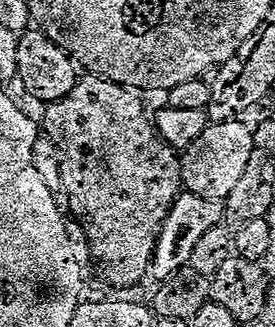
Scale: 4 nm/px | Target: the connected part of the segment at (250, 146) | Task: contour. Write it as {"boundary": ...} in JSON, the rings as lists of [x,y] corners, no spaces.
{"boundary":[[[222,121],[219,125],[203,128],[186,151],[180,157],[185,192],[212,200],[227,200],[245,179],[256,157],[251,126],[246,126],[242,121]]]}

